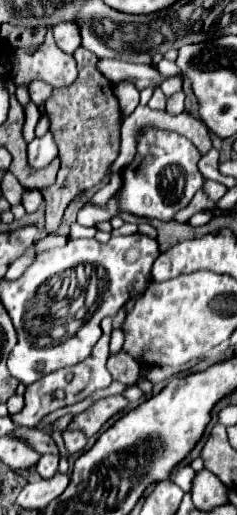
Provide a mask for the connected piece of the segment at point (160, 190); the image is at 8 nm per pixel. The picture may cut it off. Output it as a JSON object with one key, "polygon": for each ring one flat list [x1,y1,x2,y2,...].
{"polygon":[[144,128,138,136,134,160,122,170,122,188,104,206,88,202,78,214,78,224,96,226,100,222,112,220,114,212,128,212,134,216,156,218,164,222,172,220,178,210,188,206,192,196,204,184,204,176,196,166,200,156,202,154,188,138,168,130]]}

